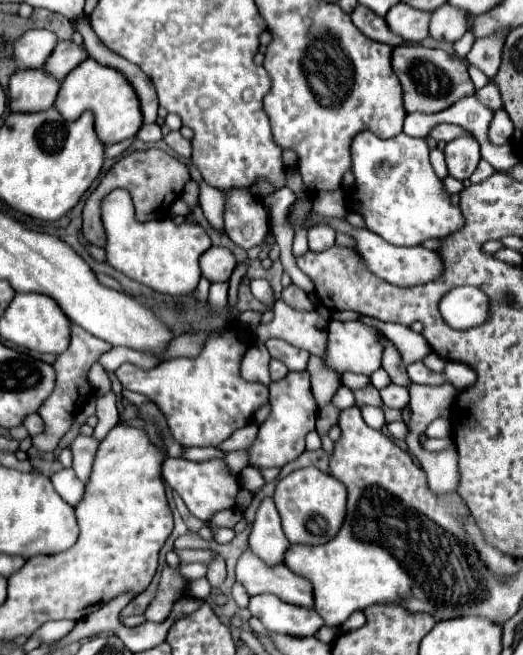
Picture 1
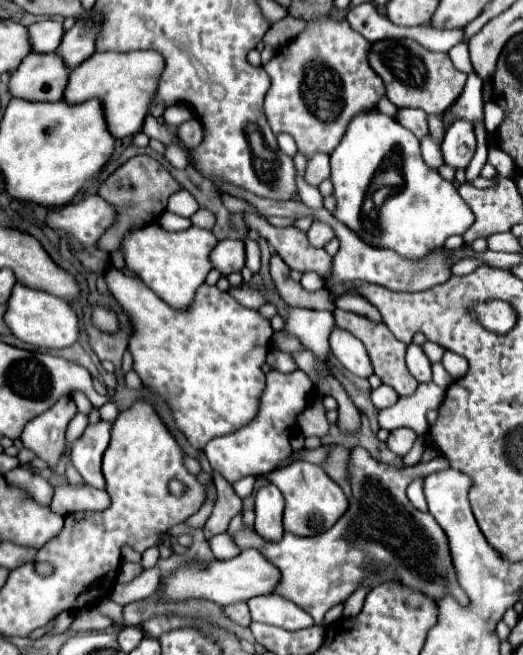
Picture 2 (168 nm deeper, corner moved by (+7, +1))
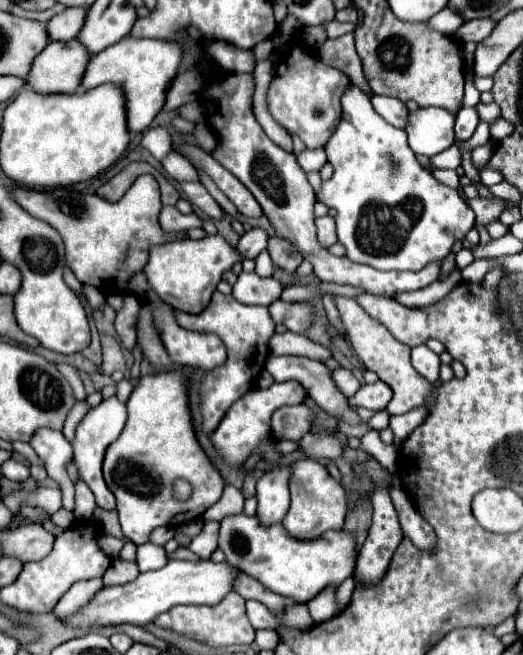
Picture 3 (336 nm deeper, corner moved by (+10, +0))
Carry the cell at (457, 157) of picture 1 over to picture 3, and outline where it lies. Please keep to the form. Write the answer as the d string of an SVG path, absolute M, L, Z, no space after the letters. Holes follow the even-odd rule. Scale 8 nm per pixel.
M474 107L460 109L456 115L456 137L470 139L478 123L480 123L480 117L478 117L478 111Z

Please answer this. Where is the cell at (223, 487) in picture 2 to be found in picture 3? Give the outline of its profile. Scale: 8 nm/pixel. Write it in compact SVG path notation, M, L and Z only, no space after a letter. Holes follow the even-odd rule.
M206 521L204 523L204 529L200 531L200 535L196 535L190 543L190 551L200 555L202 559L210 559L212 551L218 547L218 527L220 523L216 521Z

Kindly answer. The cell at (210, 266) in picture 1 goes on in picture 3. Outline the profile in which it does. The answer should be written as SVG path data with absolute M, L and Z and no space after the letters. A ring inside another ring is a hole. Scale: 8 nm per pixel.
M254 227L250 231L246 231L242 235L242 239L238 241L236 249L246 257L246 259L254 259L260 251L264 251L268 245L268 233L260 227Z

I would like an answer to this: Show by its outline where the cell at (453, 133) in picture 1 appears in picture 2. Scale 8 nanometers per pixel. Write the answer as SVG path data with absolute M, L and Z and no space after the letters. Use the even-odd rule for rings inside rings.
M403 108L399 110L399 120L401 126L409 128L419 140L425 138L429 134L429 124L427 124L427 114L423 110L411 110L411 108Z

